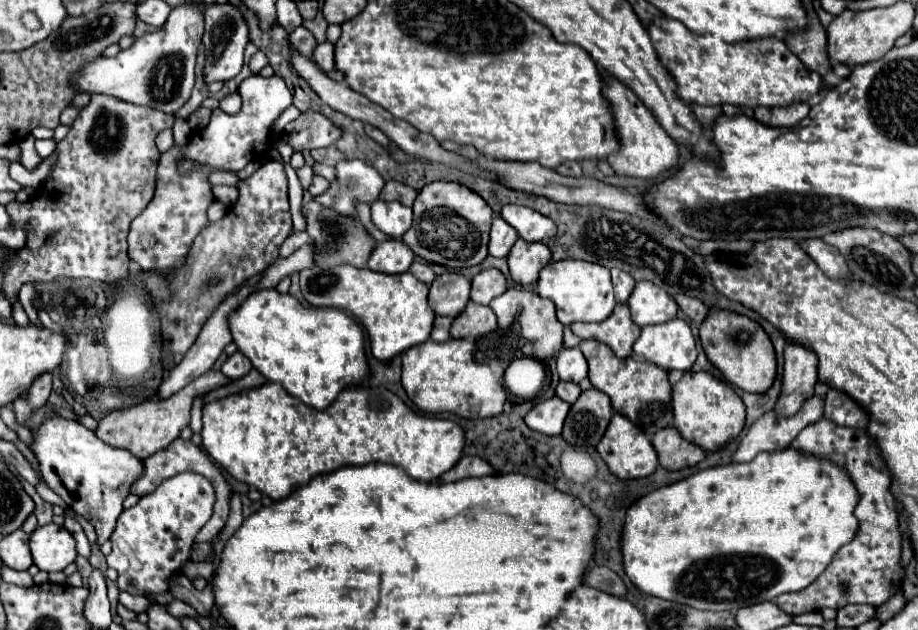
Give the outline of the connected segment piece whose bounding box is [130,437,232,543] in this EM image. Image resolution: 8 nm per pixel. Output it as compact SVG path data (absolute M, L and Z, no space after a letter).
M176 437L164 451L158 451L156 455L144 459L142 477L136 479L136 483L130 487L130 493L138 495L138 497L148 495L148 493L152 493L162 481L166 481L166 479L170 479L170 477L174 477L174 475L178 475L178 473L182 473L182 471L194 471L194 473L200 473L200 475L208 477L208 479L212 481L214 489L216 489L214 515L212 515L212 519L206 523L206 527L196 535L196 543L212 541L212 539L220 533L220 529L224 527L224 523L226 523L226 519L228 519L228 513L230 513L230 495L232 495L232 491L230 491L230 487L228 487L228 481L226 481L224 475L220 473L220 469L218 469L218 467L210 461L210 457L208 457L200 447L196 447L192 441L184 441L182 437Z

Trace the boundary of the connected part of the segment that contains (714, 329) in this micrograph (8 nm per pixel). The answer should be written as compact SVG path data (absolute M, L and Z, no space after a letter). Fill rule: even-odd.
M710 311L704 323L700 325L700 343L708 361L722 371L722 375L736 387L748 393L764 393L776 377L776 355L774 347L764 333L764 329L750 321L748 317L728 313L728 311Z

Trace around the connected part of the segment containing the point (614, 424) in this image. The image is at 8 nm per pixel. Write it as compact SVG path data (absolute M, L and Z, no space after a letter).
M614 413L602 441L598 443L598 453L608 465L608 469L618 477L618 479L638 479L638 477L648 477L656 471L658 467L658 457L652 447L652 443L646 439L646 435L630 421L624 419L624 415Z

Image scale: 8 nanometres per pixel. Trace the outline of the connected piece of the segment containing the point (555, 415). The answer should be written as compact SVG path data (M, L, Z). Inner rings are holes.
M552 397L552 399L538 403L524 417L524 421L532 431L538 431L538 433L544 433L544 435L560 435L568 411L570 411L570 405L566 401Z

